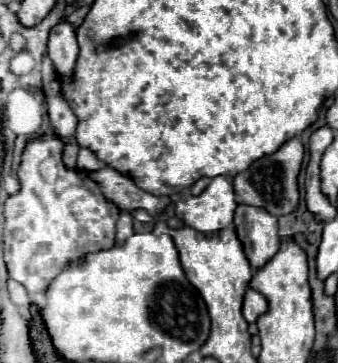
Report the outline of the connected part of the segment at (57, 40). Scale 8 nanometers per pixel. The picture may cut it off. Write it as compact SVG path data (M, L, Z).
M61 21L51 29L47 43L47 55L53 61L53 69L57 71L57 75L61 75L61 85L67 85L73 79L77 53L79 47L75 39L75 29Z

